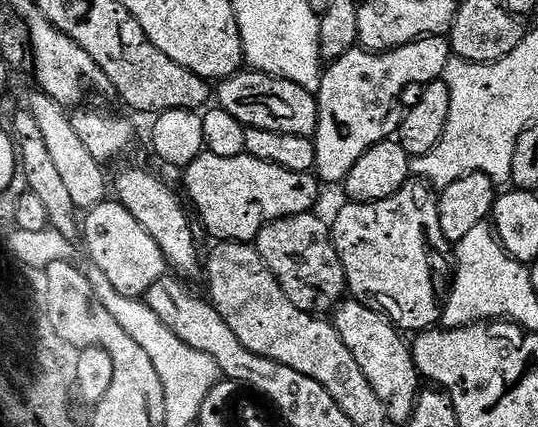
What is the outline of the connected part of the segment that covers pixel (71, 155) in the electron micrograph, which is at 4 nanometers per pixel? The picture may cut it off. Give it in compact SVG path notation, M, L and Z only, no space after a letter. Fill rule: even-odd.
M36 92L34 96L35 102L30 102L29 105L31 114L35 116L37 125L41 127L41 136L45 138L45 144L49 146L49 155L53 155L53 163L62 176L76 209L86 211L108 200L109 193L107 193L104 168L102 164L95 161L85 147L85 143L81 143L77 131L73 131L71 113L64 105L49 99L44 93Z

